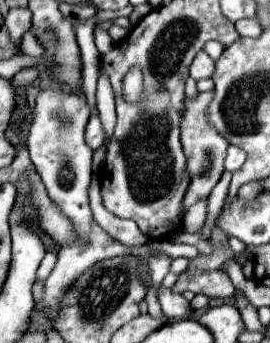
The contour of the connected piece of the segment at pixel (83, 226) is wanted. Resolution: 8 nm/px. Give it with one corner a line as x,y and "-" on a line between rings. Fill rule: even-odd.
54,83
54,85
40,91
40,95
36,99
32,123
30,123
30,129
28,129
30,159
36,165
38,175
42,177
42,183
48,191
48,197
70,219
70,223
74,227
74,233
76,233
76,241
58,249
58,263
56,263
54,271
50,273
50,277
46,279
46,285
44,285
42,311
46,313
48,323
52,321
52,317
56,317
56,313
60,309
58,301
64,295
66,287
70,287
70,283
74,283
74,279
78,279
78,275
82,275
82,271
86,267
92,267
94,263
98,263
102,259
116,257
116,255
122,255
126,251
132,253
132,255
146,255
150,251
158,251
158,253
166,253
172,259
176,259
176,257
188,257
188,259
198,257
196,247
178,245
178,243
170,243
170,241
156,241
156,243
144,243
140,247
128,247
128,245
120,243
118,239
114,239
112,235
108,235
94,221
90,205
88,205
88,187
90,187
90,181
92,181
92,169
90,169
92,151
84,143
84,127
86,127
88,119
90,119
90,111
88,111
86,99
80,97
80,95
66,95
66,91
62,91
62,87
58,87

